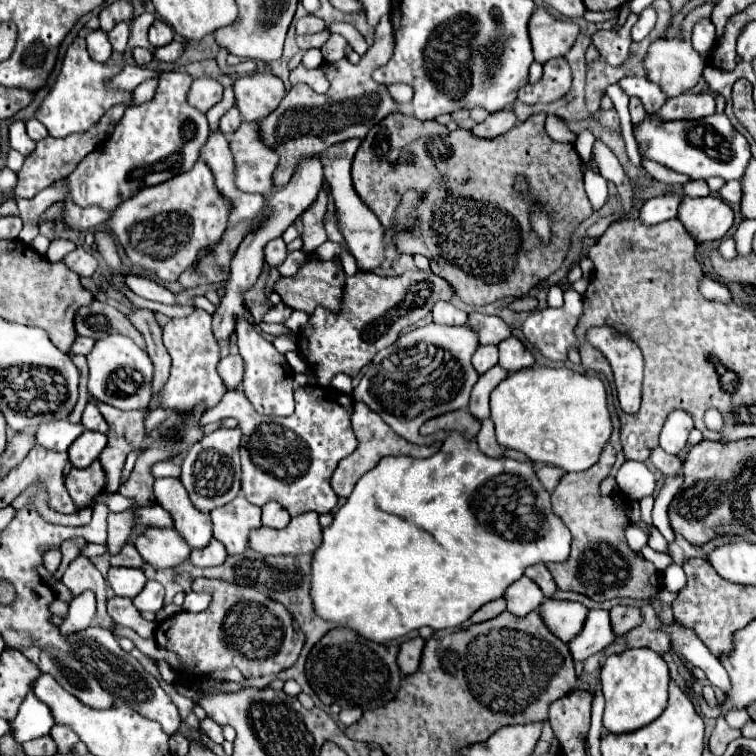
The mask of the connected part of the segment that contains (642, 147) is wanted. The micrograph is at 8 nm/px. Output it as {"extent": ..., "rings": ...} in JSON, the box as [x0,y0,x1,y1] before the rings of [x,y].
{"extent":[633,113,751,181],"rings":[[[649,113],[639,125],[633,125],[633,137],[637,141],[639,155],[651,161],[661,163],[667,169],[677,173],[685,173],[691,179],[709,179],[723,177],[725,181],[741,179],[745,173],[751,149],[747,139],[735,131],[725,113],[713,113],[703,119],[679,119],[665,121],[653,113]]]}

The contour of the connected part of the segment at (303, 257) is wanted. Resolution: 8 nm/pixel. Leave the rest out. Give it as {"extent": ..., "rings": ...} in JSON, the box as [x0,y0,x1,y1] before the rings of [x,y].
{"extent":[279,251,307,277],"rings":[[[289,251],[287,259],[279,265],[279,273],[283,277],[291,277],[305,265],[305,261],[307,261],[307,253],[305,251]]]}

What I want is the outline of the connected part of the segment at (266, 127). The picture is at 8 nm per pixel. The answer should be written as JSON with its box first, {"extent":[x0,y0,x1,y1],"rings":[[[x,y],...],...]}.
{"extent":[259,15,399,189],"rings":[[[385,15],[375,27],[375,41],[369,51],[361,57],[359,65],[351,65],[341,59],[335,63],[323,63],[325,75],[329,75],[329,91],[319,95],[309,91],[309,87],[295,85],[281,101],[279,109],[269,117],[259,121],[259,137],[267,147],[271,147],[279,155],[279,165],[273,173],[273,185],[279,189],[287,179],[291,179],[291,171],[295,171],[295,163],[299,155],[311,155],[311,151],[323,153],[327,147],[347,141],[347,139],[363,139],[367,131],[379,123],[391,111],[399,111],[397,103],[389,97],[387,87],[379,85],[371,79],[371,73],[385,65],[391,59],[393,51],[393,27],[389,15]]]}

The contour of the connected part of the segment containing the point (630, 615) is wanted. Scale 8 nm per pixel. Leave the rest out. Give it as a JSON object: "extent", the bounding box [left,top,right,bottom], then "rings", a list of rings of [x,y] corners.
{"extent":[609,605,641,635],"rings":[[[617,605],[609,611],[611,615],[611,627],[615,635],[625,635],[633,627],[641,623],[641,613],[637,607],[627,607],[627,605]]]}

